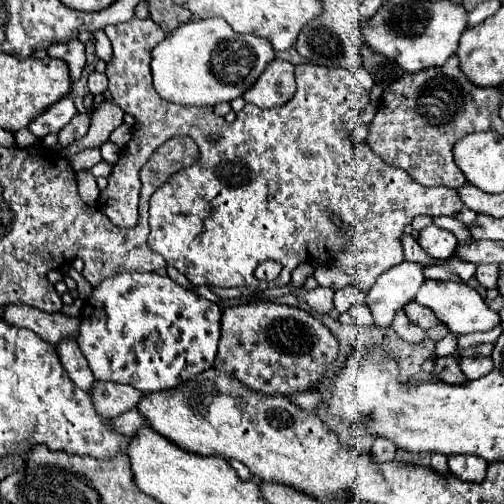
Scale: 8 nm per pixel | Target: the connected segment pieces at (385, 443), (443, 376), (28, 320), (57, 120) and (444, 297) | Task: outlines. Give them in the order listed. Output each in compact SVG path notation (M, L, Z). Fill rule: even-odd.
M376 439L372 449L370 449L370 457L372 461L378 461L378 463L386 463L386 461L392 461L396 455L396 447L388 441L388 439Z
M442 357L442 359L434 359L436 361L436 369L434 375L444 381L444 383L466 383L464 373L460 371L460 361L458 357Z
M4 305L2 319L14 327L34 331L48 343L58 343L64 337L78 337L78 317L66 317L62 313L44 313L30 305Z
M64 97L58 103L52 103L52 107L44 111L44 115L36 115L36 119L32 119L32 123L28 125L28 131L32 131L38 139L42 139L48 133L58 133L74 115L76 107L72 99Z
M428 279L422 283L422 287L416 293L416 301L428 309L434 311L434 315L452 331L458 335L464 333L474 333L474 331L488 331L496 325L500 325L500 317L496 311L492 311L484 299L470 289L468 285L460 283L460 281L436 281L436 279Z

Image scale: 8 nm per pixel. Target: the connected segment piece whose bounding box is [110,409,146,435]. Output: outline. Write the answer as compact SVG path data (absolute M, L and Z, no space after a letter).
M134 409L134 411L126 411L124 415L118 415L116 419L110 419L110 423L112 423L112 427L118 429L118 431L124 431L124 433L128 433L128 435L134 435L140 427L146 427L144 419L140 419L140 417L142 417L142 415Z

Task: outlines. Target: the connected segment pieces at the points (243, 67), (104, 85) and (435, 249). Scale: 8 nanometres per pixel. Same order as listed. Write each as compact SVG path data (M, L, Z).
M190 19L152 49L152 77L160 97L180 105L216 105L248 91L274 59L272 43L256 35L238 35L224 19Z
M94 71L94 73L88 77L88 89L90 89L92 95L104 93L104 91L108 89L108 77L106 77L104 73L96 73L96 71Z
M428 225L420 231L418 235L418 245L424 249L424 253L428 253L434 259L448 259L452 257L454 249L456 249L456 237L454 233L440 229L436 225Z

